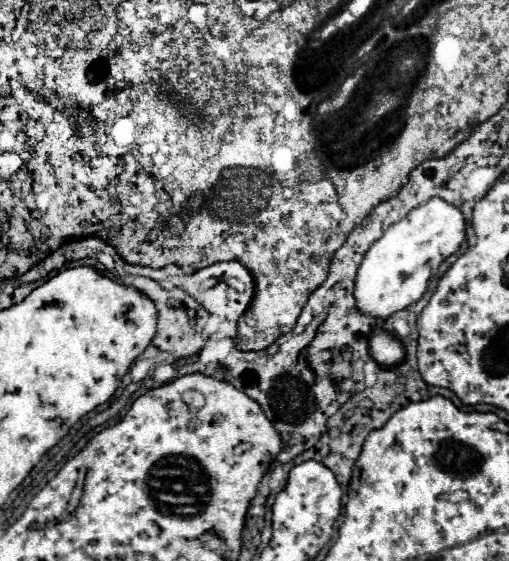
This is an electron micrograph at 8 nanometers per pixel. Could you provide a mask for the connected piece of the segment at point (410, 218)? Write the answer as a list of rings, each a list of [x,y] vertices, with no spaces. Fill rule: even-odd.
[[[431,198],[425,204],[413,208],[403,220],[393,224],[365,254],[355,280],[355,298],[361,312],[387,318],[393,312],[417,302],[429,284],[429,278],[447,256],[455,254],[465,240],[465,216],[463,212],[441,200]]]

